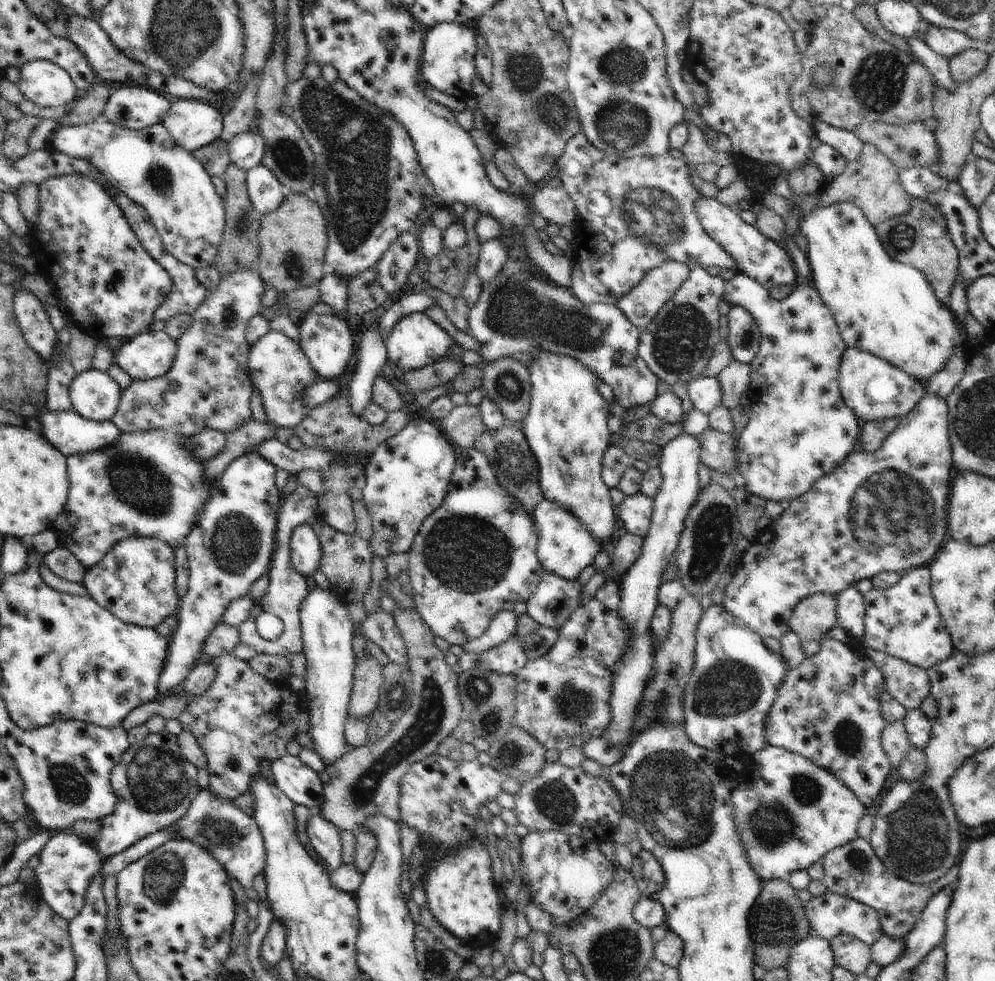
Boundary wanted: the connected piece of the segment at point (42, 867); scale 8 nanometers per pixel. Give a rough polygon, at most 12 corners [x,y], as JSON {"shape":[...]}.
{"shape":[[71,830],[50,836],[34,870],[62,918],[83,909],[104,858]]}

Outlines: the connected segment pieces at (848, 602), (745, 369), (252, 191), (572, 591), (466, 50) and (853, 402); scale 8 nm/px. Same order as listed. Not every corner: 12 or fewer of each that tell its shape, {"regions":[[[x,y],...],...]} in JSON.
{"regions":[[[854,586],[837,598],[839,626],[862,641],[863,594]],[[732,360],[718,376],[732,410],[748,392],[751,365]],[[262,164],[247,170],[250,200],[262,218],[286,187]],[[545,572],[527,600],[542,627],[560,630],[583,603],[582,585]],[[438,23],[423,38],[424,83],[474,95],[474,25]],[[846,347],[839,389],[862,423],[905,417],[925,384]]]}

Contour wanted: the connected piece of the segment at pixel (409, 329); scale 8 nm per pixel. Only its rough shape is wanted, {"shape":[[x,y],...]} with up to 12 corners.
{"shape":[[421,312],[401,318],[384,341],[402,372],[434,364],[458,343]]}

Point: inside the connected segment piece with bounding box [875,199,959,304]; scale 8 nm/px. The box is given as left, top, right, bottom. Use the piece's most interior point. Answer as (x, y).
(920, 238)

